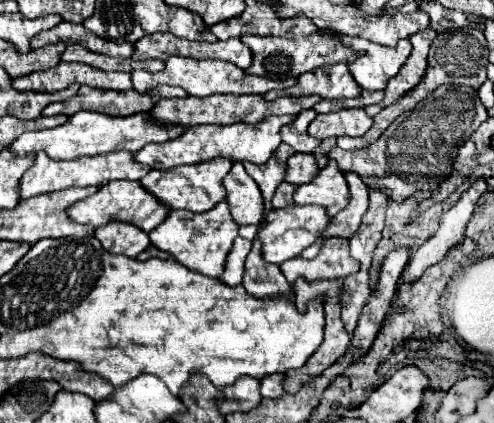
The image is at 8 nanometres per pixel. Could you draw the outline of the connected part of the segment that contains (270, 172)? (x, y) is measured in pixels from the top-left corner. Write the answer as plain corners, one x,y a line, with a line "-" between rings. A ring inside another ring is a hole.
272,154
270,160
262,166
256,166
250,162
244,162
244,166
264,196
264,216
266,216
268,208
272,208
272,196
274,196
276,188
284,182
284,164
280,164
276,154

